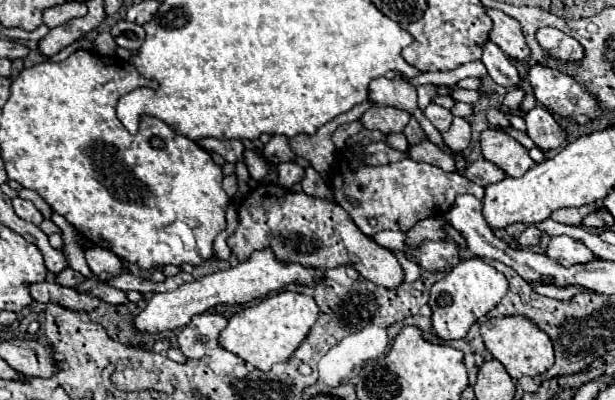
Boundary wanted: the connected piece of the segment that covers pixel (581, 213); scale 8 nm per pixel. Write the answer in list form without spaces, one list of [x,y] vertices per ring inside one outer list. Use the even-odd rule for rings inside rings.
[[[583,205],[583,207],[575,207],[575,209],[557,209],[557,211],[553,211],[551,219],[557,223],[565,223],[565,225],[579,225],[583,221],[583,217],[593,211],[595,211],[595,205]]]

